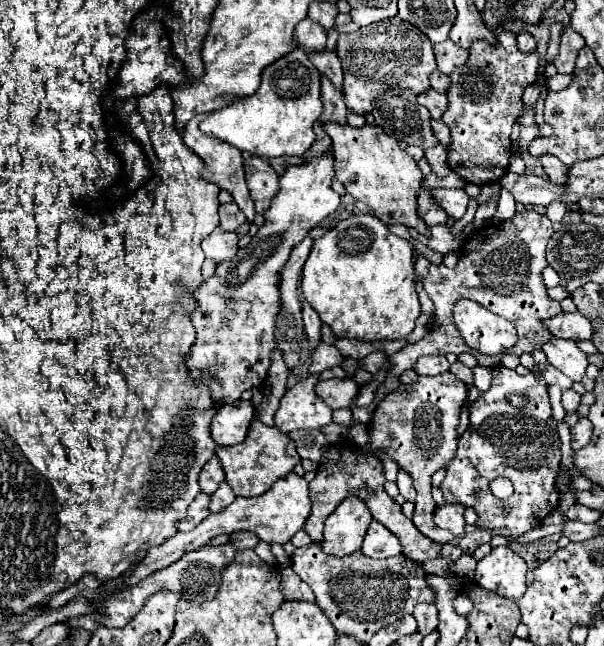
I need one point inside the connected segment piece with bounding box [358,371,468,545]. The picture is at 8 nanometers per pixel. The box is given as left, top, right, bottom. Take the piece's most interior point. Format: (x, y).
(416, 426)

